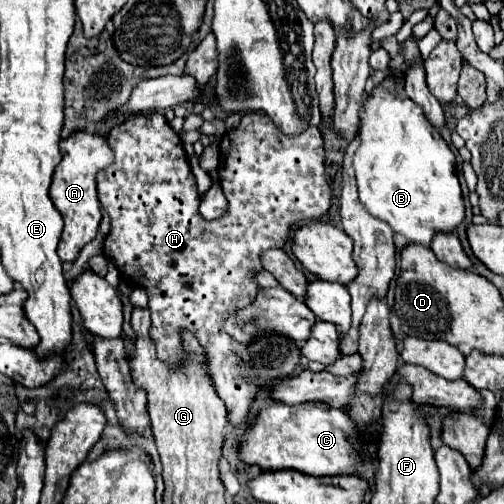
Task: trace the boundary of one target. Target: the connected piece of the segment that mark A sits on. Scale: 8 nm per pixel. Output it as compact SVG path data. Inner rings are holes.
M74 132L68 140L60 142L62 160L54 170L50 184L50 198L64 218L64 232L58 244L58 256L62 262L74 262L90 240L94 240L100 226L100 200L96 194L96 174L112 164L114 154L106 138L86 132Z

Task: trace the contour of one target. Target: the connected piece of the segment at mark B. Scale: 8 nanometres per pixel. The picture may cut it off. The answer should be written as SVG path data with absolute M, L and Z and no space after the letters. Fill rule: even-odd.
M422 62L406 70L404 92L390 94L382 86L374 86L370 92L364 92L358 128L360 148L354 154L354 170L360 202L366 210L390 224L394 232L406 236L408 242L428 246L434 234L454 232L464 220L464 200L454 168L456 158L440 132L434 130L434 126L442 128L446 120L440 102L426 86Z

